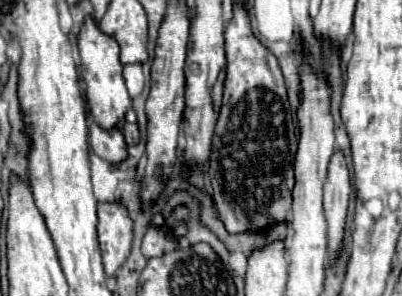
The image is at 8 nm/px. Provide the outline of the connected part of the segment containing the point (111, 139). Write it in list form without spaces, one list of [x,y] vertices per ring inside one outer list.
[[[90,119],[90,147],[100,159],[112,165],[122,163],[128,157],[122,131],[118,127],[114,127],[112,131],[104,131],[92,119]]]

